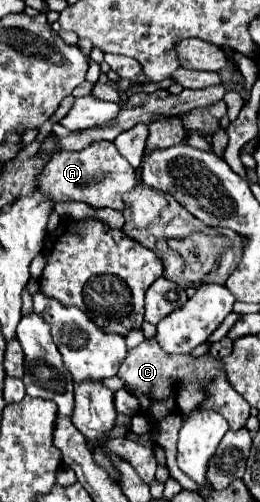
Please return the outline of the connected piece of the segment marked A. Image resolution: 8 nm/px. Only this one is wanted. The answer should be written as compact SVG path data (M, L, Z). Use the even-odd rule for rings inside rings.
M100 141L78 153L54 153L52 161L44 167L44 173L40 173L36 183L40 185L40 189L50 193L54 201L80 201L94 209L110 207L122 211L122 195L132 191L140 181L136 177L136 171L118 153L118 149L108 141Z

